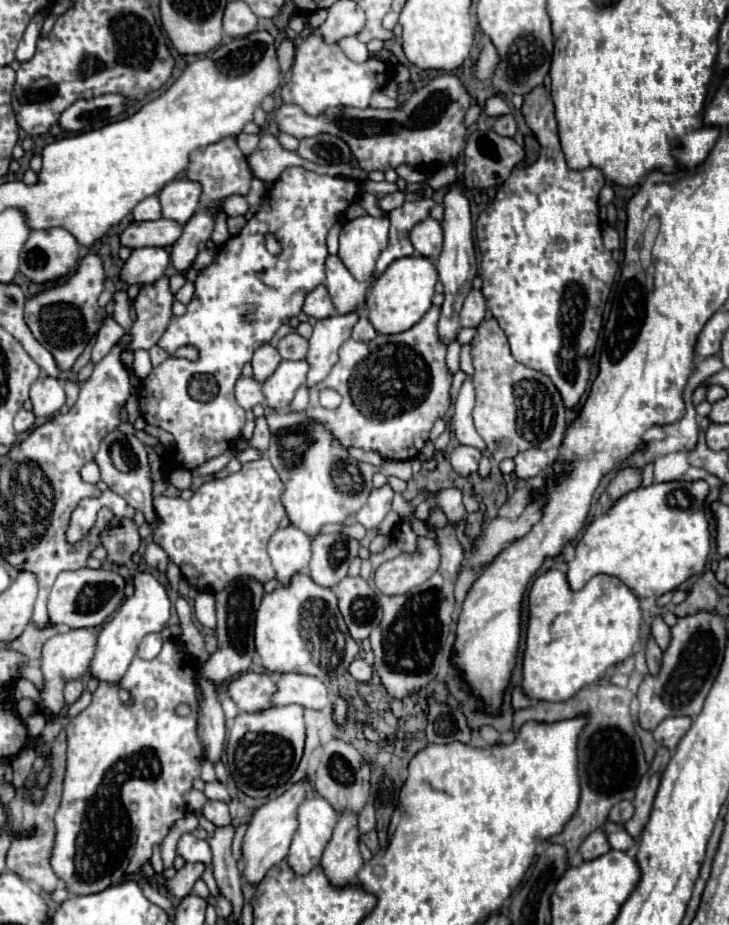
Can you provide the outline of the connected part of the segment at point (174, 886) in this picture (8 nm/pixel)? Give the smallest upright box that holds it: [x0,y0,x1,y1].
[163,863,205,901]

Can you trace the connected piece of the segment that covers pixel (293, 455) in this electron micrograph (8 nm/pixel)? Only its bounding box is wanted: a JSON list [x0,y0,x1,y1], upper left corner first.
[267,411,377,535]

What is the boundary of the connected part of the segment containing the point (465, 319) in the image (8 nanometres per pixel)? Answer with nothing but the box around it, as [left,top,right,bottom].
[461,289,487,327]

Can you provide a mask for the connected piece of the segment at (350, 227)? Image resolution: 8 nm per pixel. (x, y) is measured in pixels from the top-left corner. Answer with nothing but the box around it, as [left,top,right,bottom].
[339,215,389,281]

